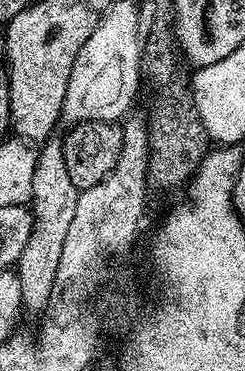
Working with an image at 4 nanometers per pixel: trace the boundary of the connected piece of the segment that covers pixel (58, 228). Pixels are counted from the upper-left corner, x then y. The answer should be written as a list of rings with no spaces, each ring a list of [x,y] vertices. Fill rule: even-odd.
[[[55,139],[48,140],[38,150],[36,171],[33,172],[33,191],[29,202],[29,208],[35,214],[35,222],[29,235],[29,243],[25,243],[25,251],[21,251],[21,259],[17,266],[21,299],[26,310],[32,309],[39,314],[46,310],[49,295],[53,291],[53,279],[57,279],[61,243],[65,243],[65,234],[69,232],[80,192],[70,182],[69,171],[65,171],[62,144]]]

